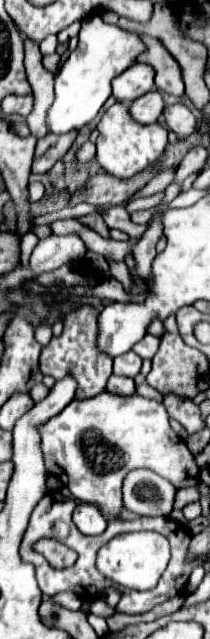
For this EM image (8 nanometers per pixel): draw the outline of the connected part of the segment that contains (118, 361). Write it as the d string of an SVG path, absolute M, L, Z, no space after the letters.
M126 352L124 356L114 358L114 374L116 376L130 376L134 378L140 372L142 358L136 352Z

